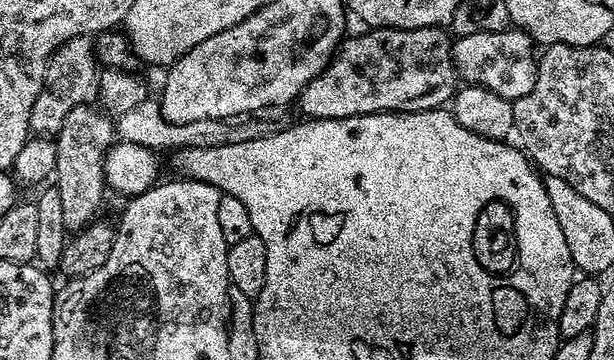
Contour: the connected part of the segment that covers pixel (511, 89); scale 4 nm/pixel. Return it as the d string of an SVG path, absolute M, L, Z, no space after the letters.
M508 28L501 32L477 32L477 36L454 39L451 61L455 64L456 75L464 83L489 88L489 92L497 92L497 96L514 100L525 96L525 92L533 88L537 46L526 30L518 28Z

